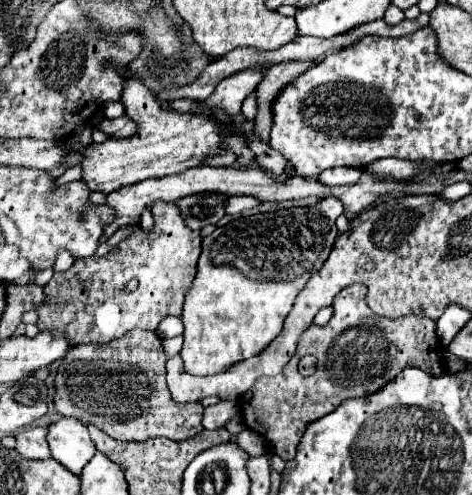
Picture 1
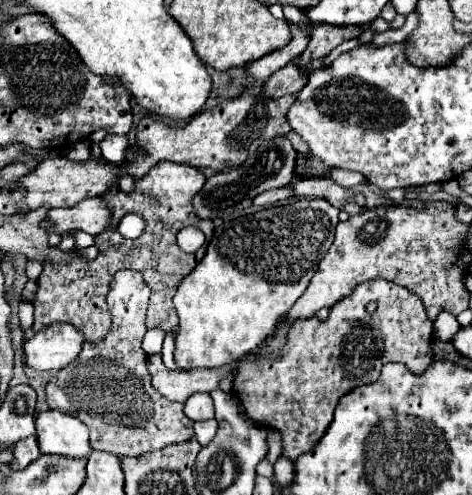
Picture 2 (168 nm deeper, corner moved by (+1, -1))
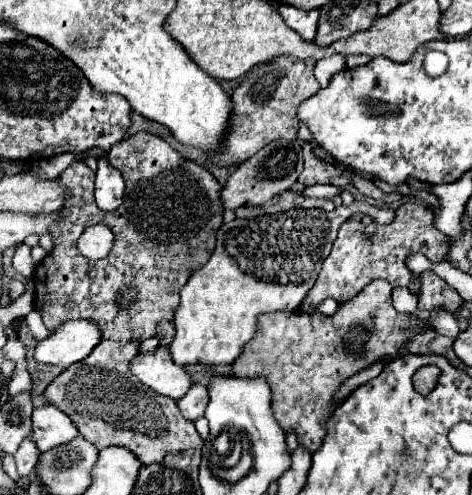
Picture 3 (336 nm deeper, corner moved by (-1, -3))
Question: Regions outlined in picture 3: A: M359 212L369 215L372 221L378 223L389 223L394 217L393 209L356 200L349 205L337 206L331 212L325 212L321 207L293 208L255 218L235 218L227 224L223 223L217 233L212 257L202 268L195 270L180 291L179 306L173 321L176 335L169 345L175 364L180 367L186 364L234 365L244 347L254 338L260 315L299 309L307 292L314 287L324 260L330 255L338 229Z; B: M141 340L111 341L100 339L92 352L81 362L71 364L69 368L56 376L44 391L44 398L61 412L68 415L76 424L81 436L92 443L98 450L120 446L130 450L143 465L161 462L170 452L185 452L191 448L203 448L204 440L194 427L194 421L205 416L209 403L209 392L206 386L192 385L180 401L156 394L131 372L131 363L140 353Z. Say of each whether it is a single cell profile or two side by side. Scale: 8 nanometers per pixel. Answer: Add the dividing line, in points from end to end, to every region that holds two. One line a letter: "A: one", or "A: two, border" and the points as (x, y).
A: one
B: two, border (178, 401), (179, 411), (193, 422)

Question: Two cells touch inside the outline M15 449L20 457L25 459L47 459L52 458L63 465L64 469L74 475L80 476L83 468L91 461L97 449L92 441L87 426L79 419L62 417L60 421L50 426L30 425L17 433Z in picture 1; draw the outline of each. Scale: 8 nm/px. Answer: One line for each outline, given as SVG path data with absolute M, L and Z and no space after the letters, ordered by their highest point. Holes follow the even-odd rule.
M62 417L48 426L47 442L51 458L78 476L97 452L87 426L75 418Z
M30 425L17 433L15 449L25 459L51 458L47 442L48 426Z

